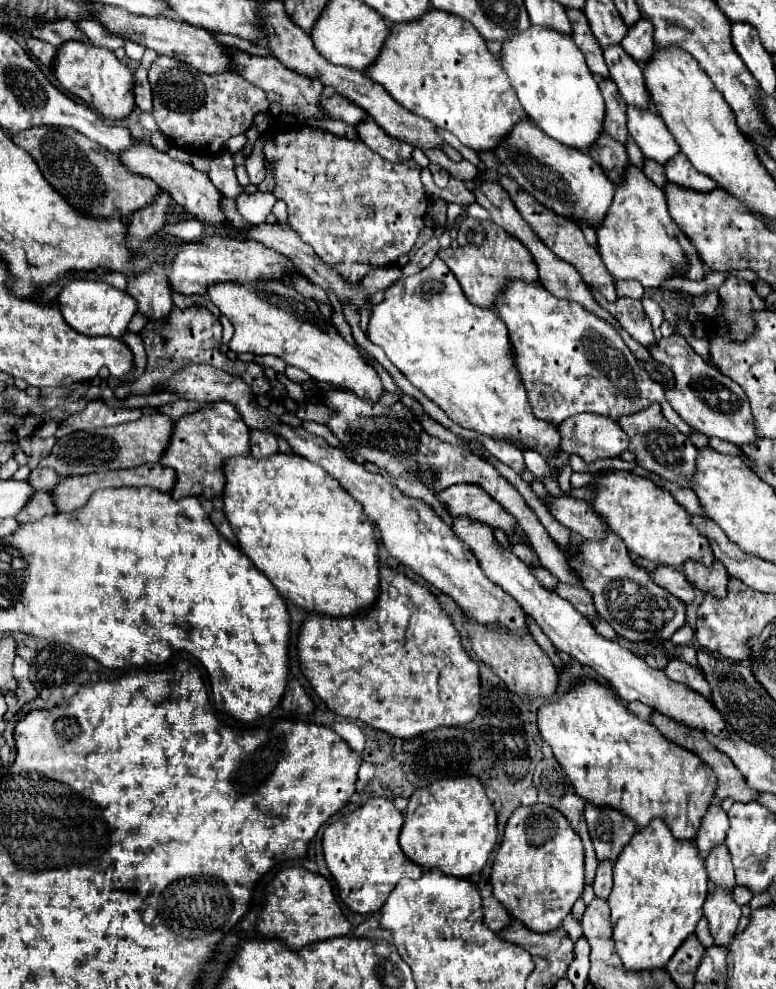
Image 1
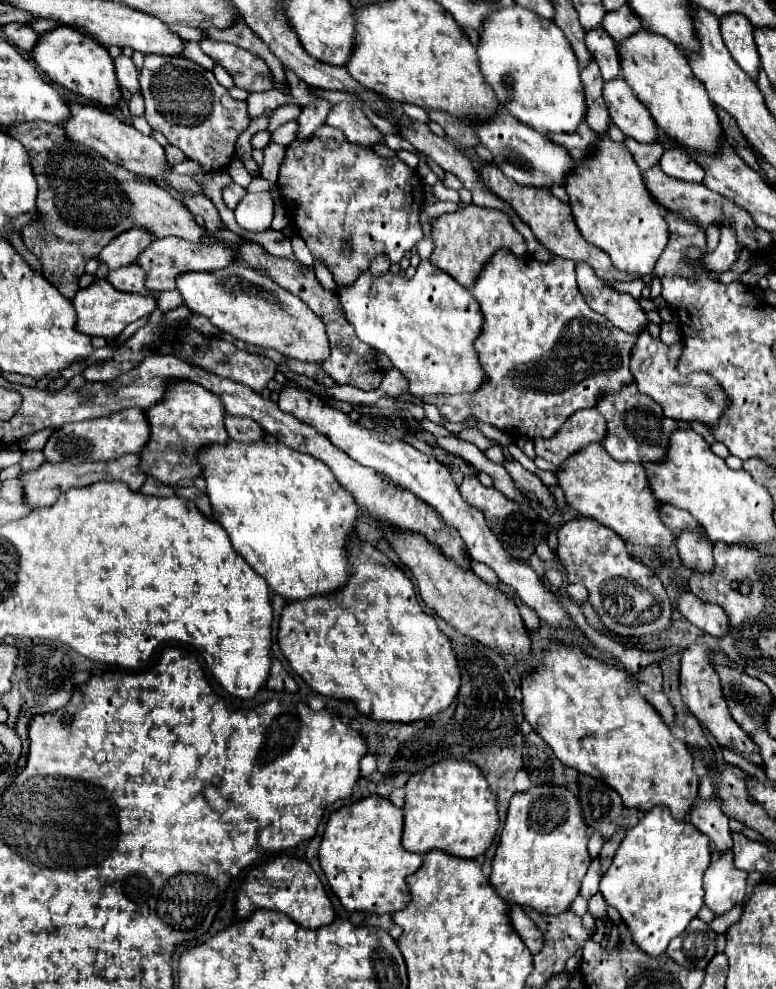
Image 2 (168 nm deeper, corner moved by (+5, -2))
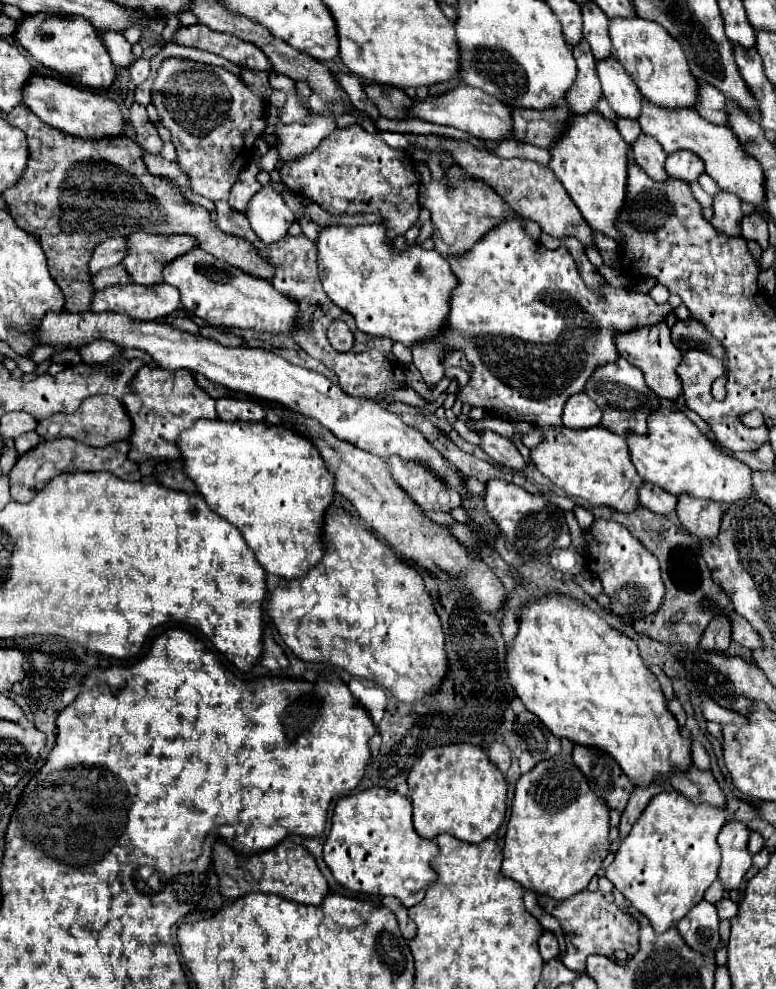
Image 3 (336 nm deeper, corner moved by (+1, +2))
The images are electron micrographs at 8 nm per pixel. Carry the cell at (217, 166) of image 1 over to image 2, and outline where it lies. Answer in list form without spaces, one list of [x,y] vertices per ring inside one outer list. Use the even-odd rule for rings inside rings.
[[[231,182],[229,186],[225,186],[223,188],[223,202],[227,204],[227,208],[235,208],[237,206],[237,202],[243,198],[247,194],[247,190],[245,188],[241,188],[239,184],[235,184],[235,182]]]

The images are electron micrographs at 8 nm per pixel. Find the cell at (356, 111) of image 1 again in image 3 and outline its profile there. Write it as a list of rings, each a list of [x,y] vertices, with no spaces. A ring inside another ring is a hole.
[[[269,106],[265,112],[265,118],[267,118],[267,122],[271,122],[277,128],[277,136],[281,140],[279,156],[285,162],[293,160],[295,156],[315,150],[335,130],[333,116],[319,116],[315,112],[309,112],[309,118],[305,118],[305,122],[279,124],[277,122],[277,108]]]

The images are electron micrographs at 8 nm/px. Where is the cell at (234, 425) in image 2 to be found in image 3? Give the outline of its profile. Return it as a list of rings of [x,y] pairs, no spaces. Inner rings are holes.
[[[219,398],[217,416],[219,416],[219,420],[225,420],[225,422],[263,422],[265,410],[257,402]]]

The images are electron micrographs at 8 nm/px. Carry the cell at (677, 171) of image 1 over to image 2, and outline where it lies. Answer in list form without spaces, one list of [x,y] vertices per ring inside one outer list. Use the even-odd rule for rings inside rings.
[[[665,150],[659,164],[667,176],[677,180],[703,182],[705,178],[705,172],[701,170],[701,166],[697,166],[697,162],[693,162],[693,158],[689,158],[683,150]]]

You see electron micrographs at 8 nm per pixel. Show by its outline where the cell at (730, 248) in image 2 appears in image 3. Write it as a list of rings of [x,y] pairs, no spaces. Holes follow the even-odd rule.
[[[721,190],[715,198],[713,198],[713,212],[715,216],[711,218],[711,224],[729,234],[729,236],[741,236],[741,220],[743,220],[743,212],[741,212],[741,200],[735,194],[729,194],[725,190]]]

